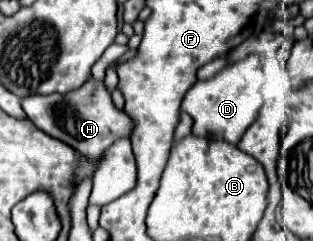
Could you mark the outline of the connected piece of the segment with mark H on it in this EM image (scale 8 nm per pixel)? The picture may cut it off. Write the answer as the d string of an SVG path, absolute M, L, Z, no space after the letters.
M90 78L80 88L70 90L68 94L48 94L48 96L28 96L22 100L26 116L46 134L70 144L88 158L98 158L106 152L116 140L130 138L136 122L124 110L116 108L110 96L110 90L102 80Z

